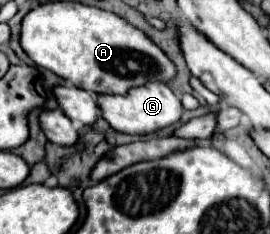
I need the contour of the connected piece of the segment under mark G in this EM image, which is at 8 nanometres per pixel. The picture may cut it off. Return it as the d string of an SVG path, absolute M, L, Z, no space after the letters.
M148 82L146 86L130 88L128 94L116 96L116 94L98 94L98 108L102 118L118 132L124 134L148 134L158 128L170 126L180 120L184 108L178 100L178 96L162 82Z

